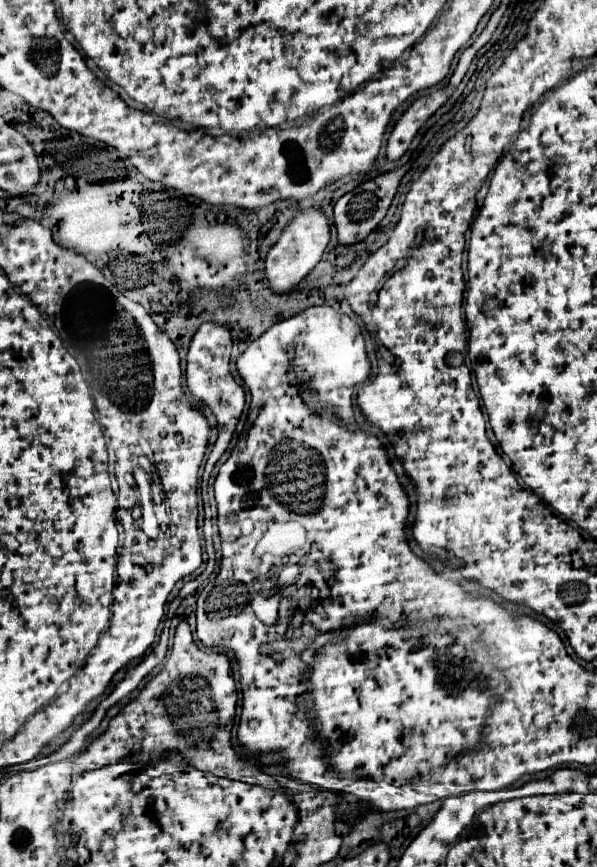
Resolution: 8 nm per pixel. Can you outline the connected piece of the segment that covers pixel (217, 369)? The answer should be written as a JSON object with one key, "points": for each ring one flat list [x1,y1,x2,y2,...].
{"points":[[204,323,198,327,196,335,190,341,190,349,188,349,188,363,186,363,186,387,192,393,194,399,206,403,216,421,218,421,218,439,212,447,212,451,207,458,204,472,201,478,201,493,207,493,208,480,211,477,216,461,220,459,220,455,226,451,236,423,240,419,240,413,244,409,244,389,234,381,234,377,230,375,230,351,232,351,232,339,230,339,230,331,222,325,214,325,214,323]]}

